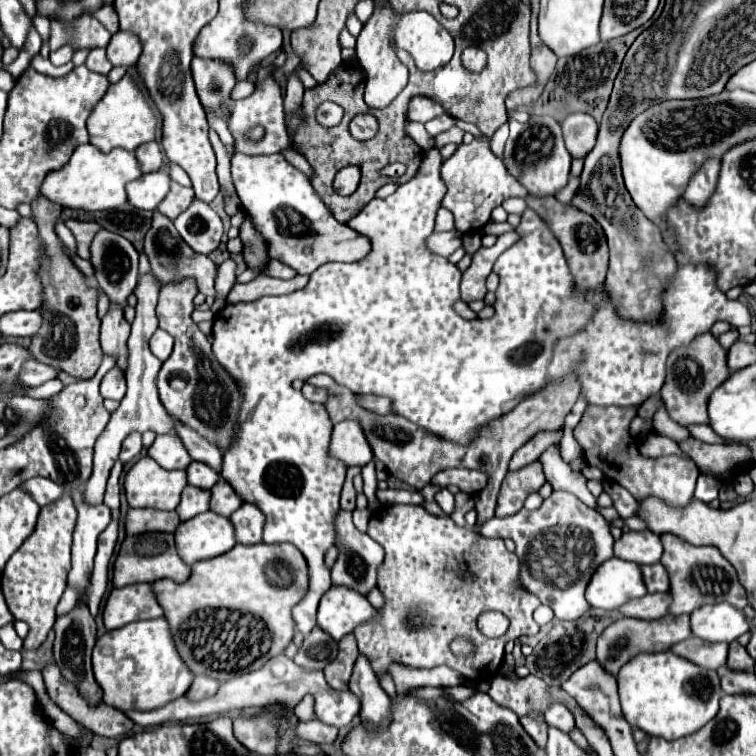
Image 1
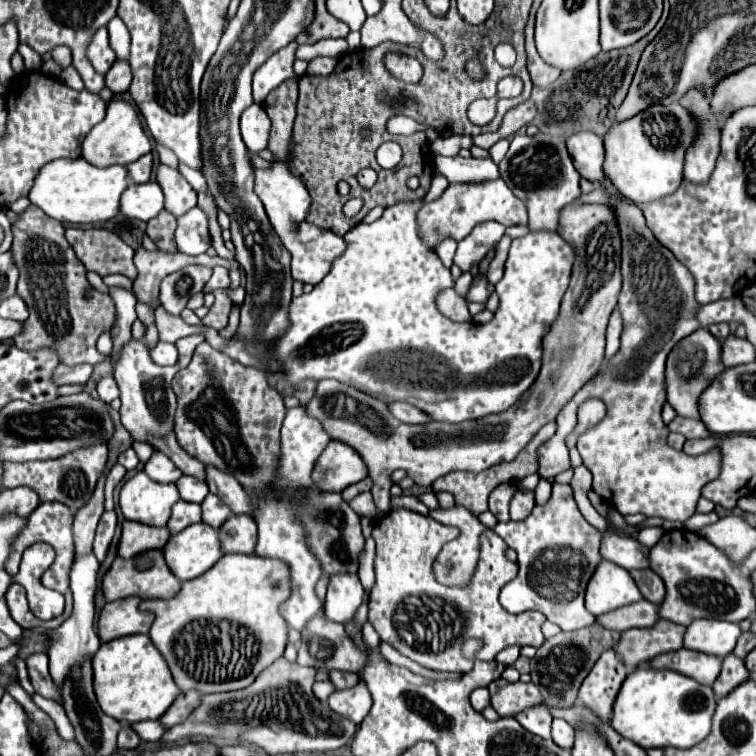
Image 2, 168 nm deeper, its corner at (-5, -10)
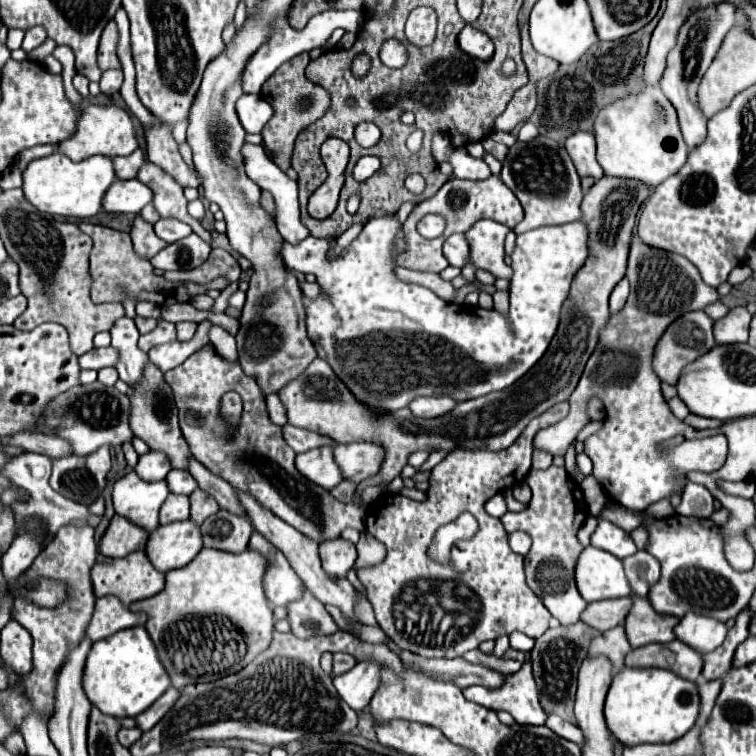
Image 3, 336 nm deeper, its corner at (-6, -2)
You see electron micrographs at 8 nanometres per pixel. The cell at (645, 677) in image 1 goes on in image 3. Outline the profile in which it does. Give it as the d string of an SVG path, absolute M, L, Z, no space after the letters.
M623 667L611 683L605 701L605 721L619 743L671 743L681 739L697 721L701 697L695 681L683 679L669 669Z

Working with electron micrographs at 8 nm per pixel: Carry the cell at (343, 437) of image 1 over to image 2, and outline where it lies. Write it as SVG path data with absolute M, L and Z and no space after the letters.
M340 441L328 443L312 471L312 481L316 483L316 487L330 493L340 493L348 485L354 485L364 477L368 477L364 461L356 451L352 451L352 447Z

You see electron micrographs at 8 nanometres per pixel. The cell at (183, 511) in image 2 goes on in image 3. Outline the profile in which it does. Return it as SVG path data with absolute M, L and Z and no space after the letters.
M169 495L167 501L161 507L159 519L163 525L173 523L173 521L183 521L189 519L189 497L185 495Z

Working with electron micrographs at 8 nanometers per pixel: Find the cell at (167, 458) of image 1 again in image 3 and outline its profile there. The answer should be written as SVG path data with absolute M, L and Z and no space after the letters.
M149 451L139 457L135 471L145 481L161 481L171 471L171 461L163 451Z

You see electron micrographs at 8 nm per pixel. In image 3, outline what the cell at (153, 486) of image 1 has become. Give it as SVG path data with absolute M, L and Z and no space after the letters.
M129 471L113 487L113 507L117 515L153 531L159 527L159 509L169 495L165 481L143 481L135 471Z

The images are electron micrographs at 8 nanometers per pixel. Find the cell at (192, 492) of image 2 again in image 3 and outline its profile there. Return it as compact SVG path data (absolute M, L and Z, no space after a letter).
M171 469L167 475L167 485L171 493L179 495L191 495L197 489L197 481L185 469Z

